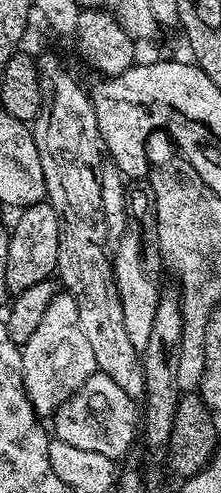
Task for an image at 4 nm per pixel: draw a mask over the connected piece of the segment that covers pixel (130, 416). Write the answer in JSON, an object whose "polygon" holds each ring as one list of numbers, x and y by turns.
{"polygon":[[98,372,87,375,74,387,70,397,60,401,54,411,54,437,77,448,86,448,89,452,101,452,101,456,109,456,112,460,125,457,127,449,137,442,141,430,141,410,136,399,125,396,115,381]]}

